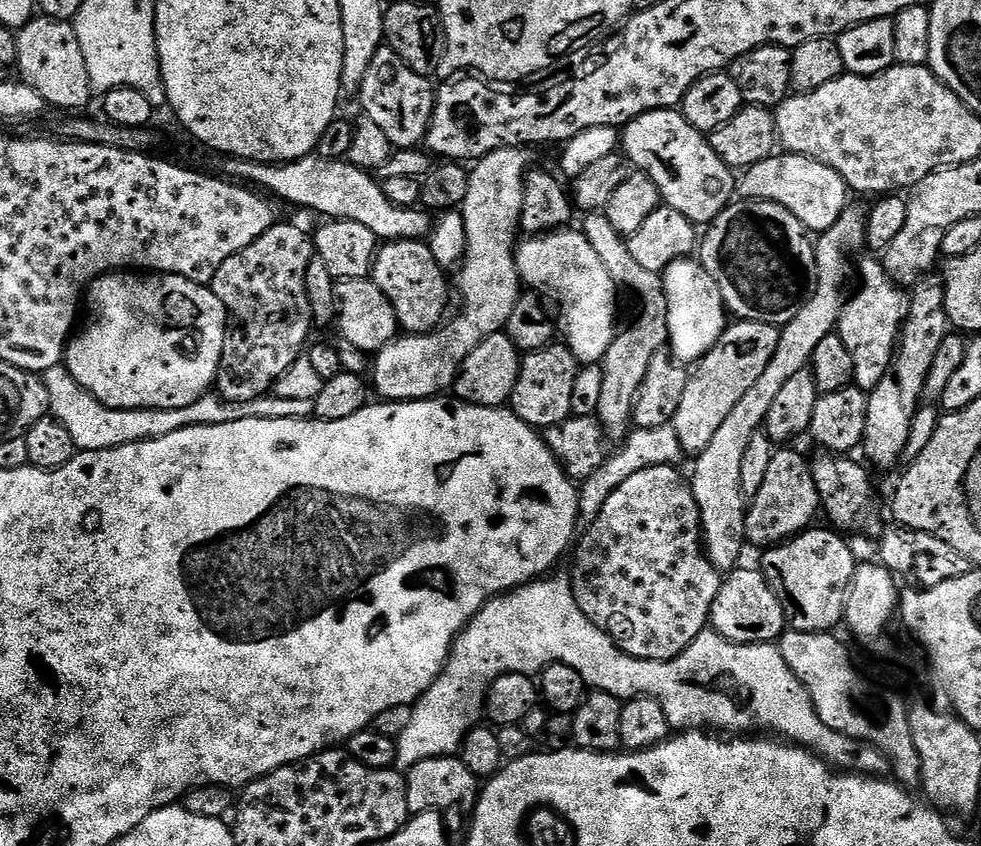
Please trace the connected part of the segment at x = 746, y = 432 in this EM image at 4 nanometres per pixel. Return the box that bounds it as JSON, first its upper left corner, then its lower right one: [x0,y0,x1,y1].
[690,206,866,574]

